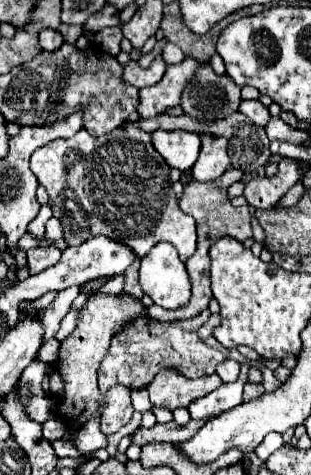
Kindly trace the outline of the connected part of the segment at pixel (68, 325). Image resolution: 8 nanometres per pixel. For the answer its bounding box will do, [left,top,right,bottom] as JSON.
[55,310,79,340]

